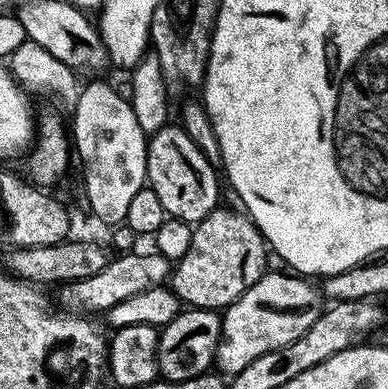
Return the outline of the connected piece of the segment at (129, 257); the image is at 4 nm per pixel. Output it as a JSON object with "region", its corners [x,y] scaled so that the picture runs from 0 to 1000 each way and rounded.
{"region":[[[402,643],[374,650],[332,648],[325,658],[296,661],[294,668],[289,661],[271,686],[224,715],[160,728],[155,789],[188,807],[271,807],[286,787],[296,787],[296,776],[320,776],[345,756],[369,756],[369,746],[418,738],[438,710],[441,671],[425,658],[412,658]]]}

